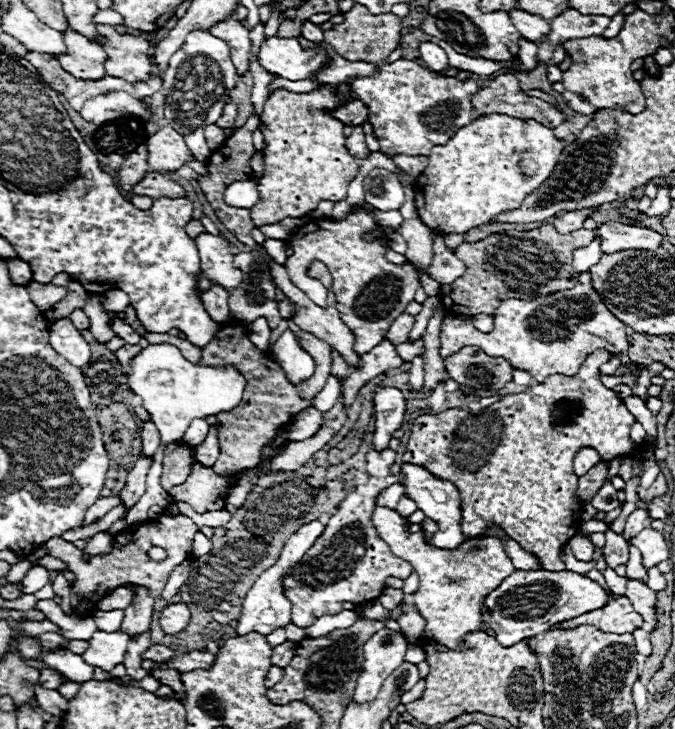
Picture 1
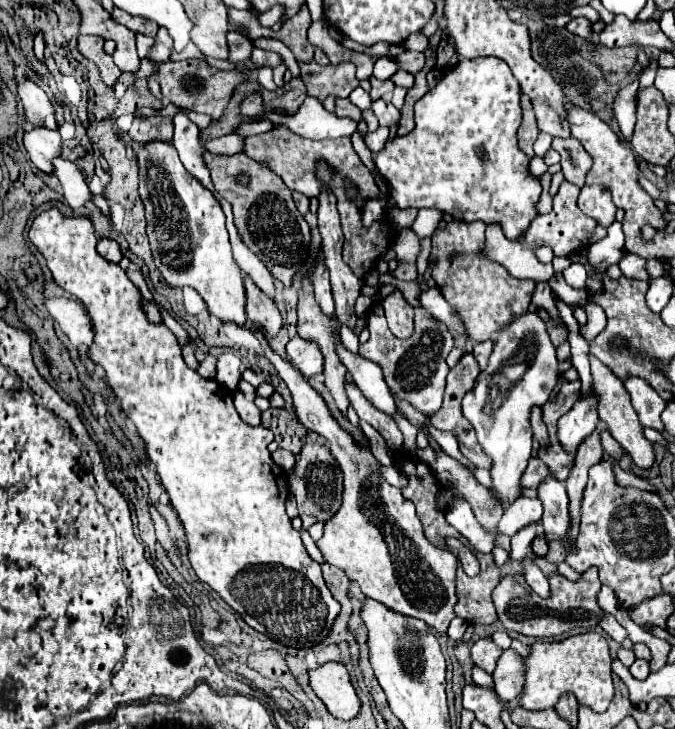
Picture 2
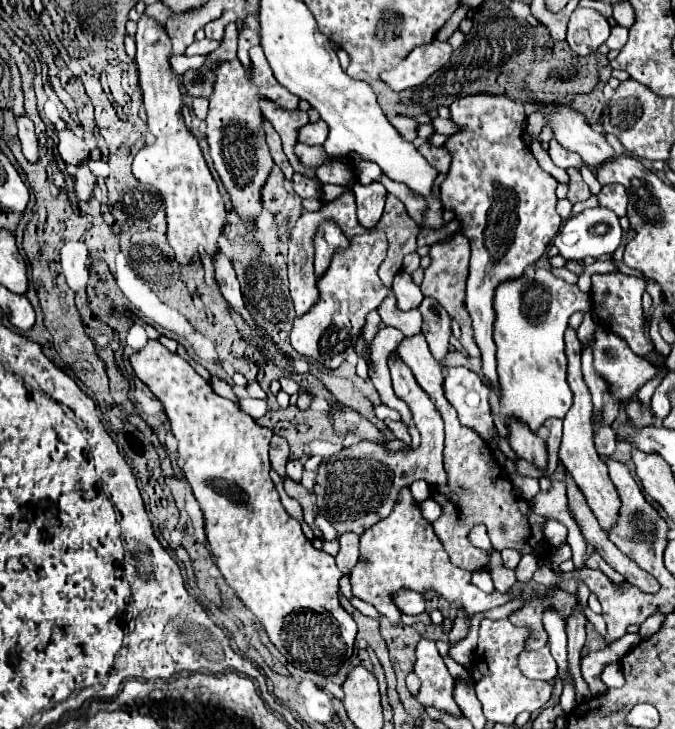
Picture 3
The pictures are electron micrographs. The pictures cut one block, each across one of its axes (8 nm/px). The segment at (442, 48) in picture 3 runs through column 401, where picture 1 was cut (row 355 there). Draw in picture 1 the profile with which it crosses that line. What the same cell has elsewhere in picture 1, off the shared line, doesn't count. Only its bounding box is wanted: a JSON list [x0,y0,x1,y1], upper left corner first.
[50,318,92,368]

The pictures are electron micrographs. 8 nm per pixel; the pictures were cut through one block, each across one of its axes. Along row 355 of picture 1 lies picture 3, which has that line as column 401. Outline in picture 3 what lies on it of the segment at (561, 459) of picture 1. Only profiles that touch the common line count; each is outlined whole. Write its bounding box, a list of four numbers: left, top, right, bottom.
[394,588,424,616]

